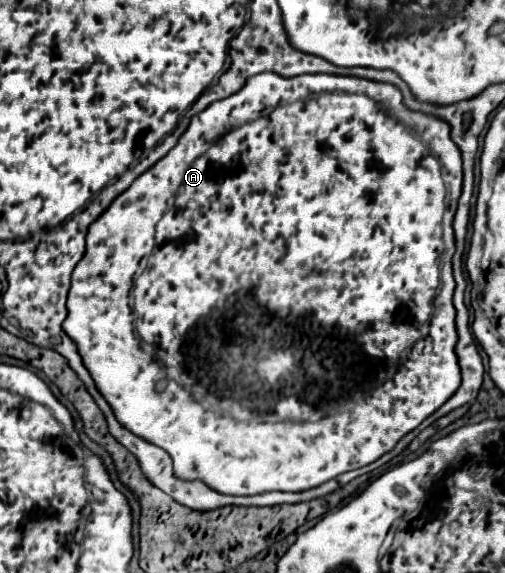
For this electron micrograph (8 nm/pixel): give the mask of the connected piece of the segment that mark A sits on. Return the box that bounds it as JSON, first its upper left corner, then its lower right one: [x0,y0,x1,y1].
[63,72,463,496]

